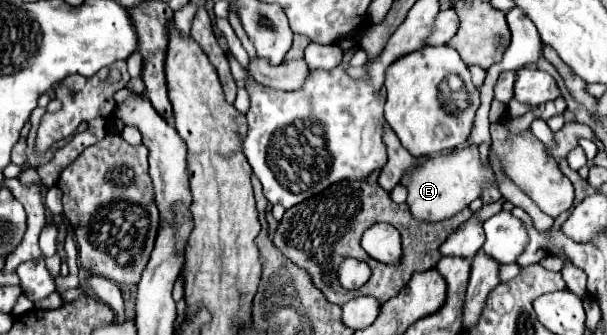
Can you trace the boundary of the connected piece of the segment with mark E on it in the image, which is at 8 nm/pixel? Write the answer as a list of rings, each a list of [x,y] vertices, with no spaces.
[[[468,145],[468,147],[458,149],[454,155],[430,157],[428,163],[410,171],[402,179],[402,185],[408,187],[406,203],[408,203],[408,207],[416,219],[420,219],[420,221],[442,221],[442,219],[456,215],[464,207],[468,207],[474,199],[478,199],[482,195],[482,191],[486,187],[498,185],[498,179],[496,179],[494,167],[492,167],[492,159],[482,161],[478,147]]]

